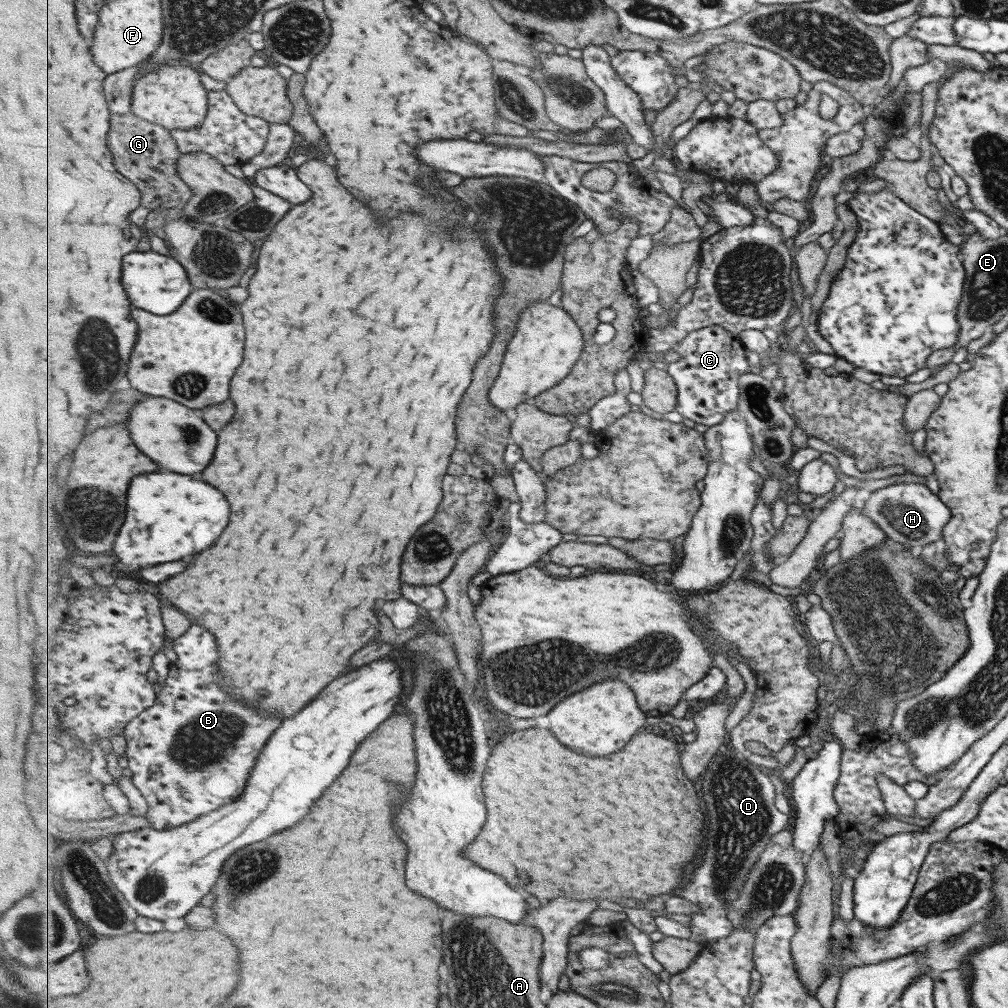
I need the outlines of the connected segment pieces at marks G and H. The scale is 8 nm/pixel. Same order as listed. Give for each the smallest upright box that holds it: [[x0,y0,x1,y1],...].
[[108,112,194,210],[862,483,950,547]]

